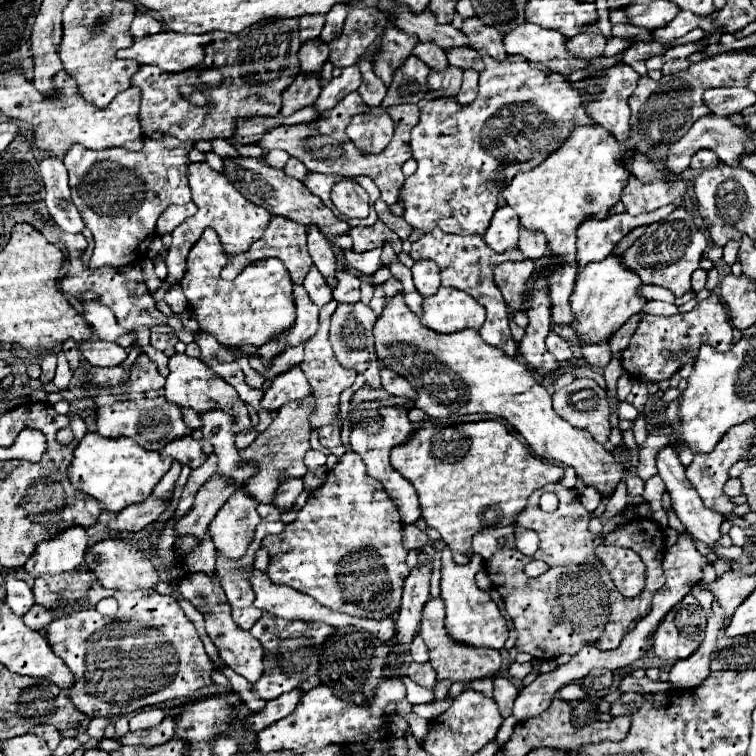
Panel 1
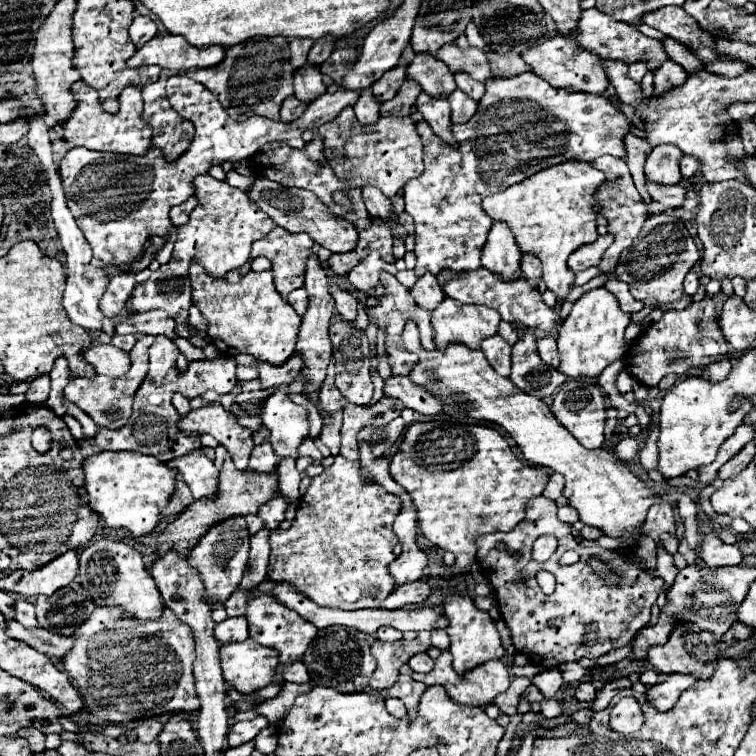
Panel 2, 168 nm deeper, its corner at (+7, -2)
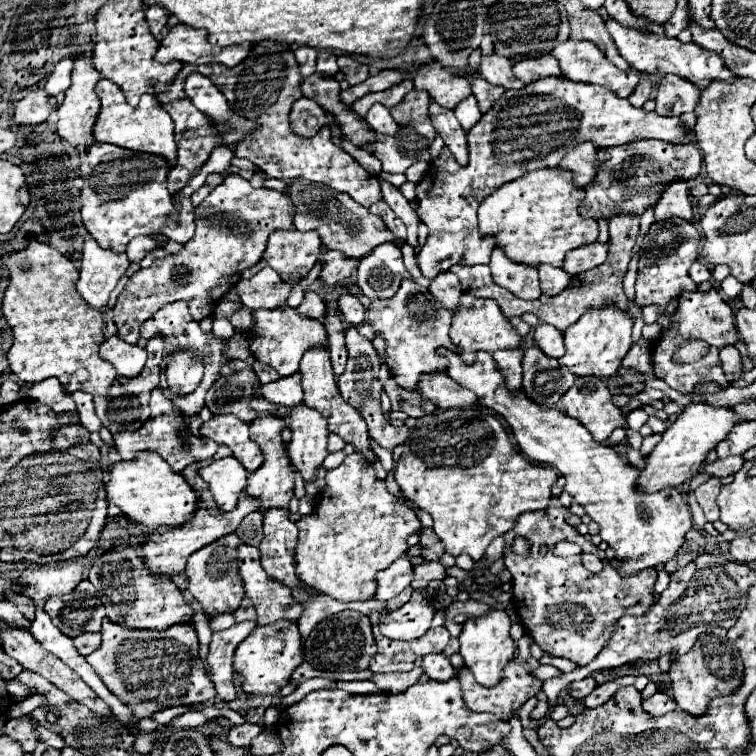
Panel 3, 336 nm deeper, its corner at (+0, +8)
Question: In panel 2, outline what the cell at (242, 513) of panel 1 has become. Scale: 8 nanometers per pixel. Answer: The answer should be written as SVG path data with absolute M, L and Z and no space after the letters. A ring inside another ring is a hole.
M229 518L213 526L213 530L209 530L209 534L205 534L205 538L201 538L201 542L189 552L189 566L195 568L199 578L203 580L205 602L209 606L225 604L225 600L239 588L239 582L247 568L247 558L249 558L249 532L245 518Z

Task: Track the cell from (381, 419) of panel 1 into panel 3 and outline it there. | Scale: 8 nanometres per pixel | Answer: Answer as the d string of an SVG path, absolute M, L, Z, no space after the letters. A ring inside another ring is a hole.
M404 554L390 568L380 570L376 574L376 580L378 580L376 598L378 600L390 600L390 598L398 596L404 588L410 586L412 578L414 578L414 566L412 566L408 554Z

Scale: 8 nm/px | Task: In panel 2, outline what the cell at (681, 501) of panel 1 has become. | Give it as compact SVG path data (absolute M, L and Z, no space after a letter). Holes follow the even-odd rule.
M713 532L703 534L703 544L701 544L701 558L707 566L717 568L717 566L737 566L743 560L743 552L735 546L723 544Z

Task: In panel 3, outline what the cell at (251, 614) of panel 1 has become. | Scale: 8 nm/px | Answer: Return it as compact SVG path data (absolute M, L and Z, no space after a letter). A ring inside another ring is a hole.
M236 622L234 626L226 630L218 630L212 636L210 642L210 678L216 686L216 692L222 700L234 700L236 698L236 686L234 686L234 672L232 672L232 656L236 646L256 628L256 622Z

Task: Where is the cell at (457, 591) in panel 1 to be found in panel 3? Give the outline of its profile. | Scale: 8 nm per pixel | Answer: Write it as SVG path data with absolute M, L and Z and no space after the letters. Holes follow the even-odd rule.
M490 610L484 616L466 620L462 624L462 632L458 636L460 654L464 658L464 664L472 670L474 678L486 688L492 688L500 680L502 666L514 658L514 640L510 636L510 626L512 618L506 610Z

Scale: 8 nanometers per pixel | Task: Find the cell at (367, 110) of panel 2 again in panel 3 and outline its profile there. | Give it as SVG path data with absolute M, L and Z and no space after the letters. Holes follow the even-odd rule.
M374 104L368 114L366 114L366 122L372 130L382 132L382 134L396 134L398 132L398 124L392 120L388 108L384 108L382 104Z

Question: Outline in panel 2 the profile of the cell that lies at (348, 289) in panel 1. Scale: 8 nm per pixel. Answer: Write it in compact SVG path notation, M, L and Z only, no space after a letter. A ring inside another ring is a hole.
M331 286L331 296L335 298L335 308L337 308L337 314L341 318L345 318L347 322L353 322L357 318L357 300L353 298L351 292L345 292L341 290L339 286Z

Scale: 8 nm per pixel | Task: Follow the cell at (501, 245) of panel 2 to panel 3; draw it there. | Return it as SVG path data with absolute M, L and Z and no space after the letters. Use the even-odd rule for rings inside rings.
M500 248L492 250L492 258L490 258L488 266L492 270L492 278L496 280L496 284L504 286L518 298L524 298L524 300L540 298L542 290L538 286L538 270L536 268L508 260L504 256L504 252L500 252Z

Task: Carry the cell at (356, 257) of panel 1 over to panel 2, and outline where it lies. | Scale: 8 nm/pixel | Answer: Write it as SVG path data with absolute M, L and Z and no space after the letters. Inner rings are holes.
M371 252L361 264L357 264L349 274L349 284L363 292L365 296L373 296L373 298L381 298L383 296L383 286L381 286L381 280L379 280L379 274L381 272L389 272L389 274L397 274L397 268L395 264L389 264L385 262L379 252Z

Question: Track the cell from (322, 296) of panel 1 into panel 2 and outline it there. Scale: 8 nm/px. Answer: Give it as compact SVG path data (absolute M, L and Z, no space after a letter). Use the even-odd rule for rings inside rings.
M299 288L299 290L293 290L289 296L287 296L287 302L295 308L295 312L299 314L299 316L303 316L305 314L305 310L307 310L307 290L305 288Z

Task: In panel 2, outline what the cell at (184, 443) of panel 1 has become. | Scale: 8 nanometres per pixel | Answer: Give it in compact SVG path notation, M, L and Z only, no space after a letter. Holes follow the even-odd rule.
M195 450L193 454L187 454L185 458L167 462L167 466L181 472L181 476L183 476L185 484L189 486L189 490L193 492L195 500L217 496L219 470L215 468L213 460L209 460L201 450Z

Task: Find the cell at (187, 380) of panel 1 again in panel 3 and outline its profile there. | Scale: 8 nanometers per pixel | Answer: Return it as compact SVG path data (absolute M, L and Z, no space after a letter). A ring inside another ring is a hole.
M214 414L200 426L200 434L212 438L218 444L226 444L232 454L242 462L248 472L254 472L262 464L262 452L256 442L250 440L248 424L234 414Z

